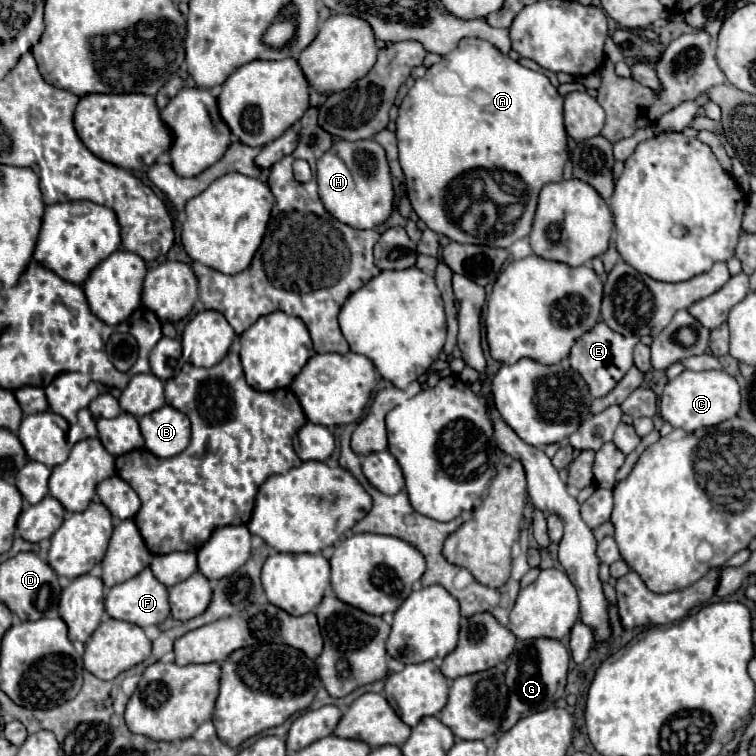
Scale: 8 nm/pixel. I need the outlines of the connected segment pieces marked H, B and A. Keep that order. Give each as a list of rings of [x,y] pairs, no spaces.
[[[336,140],[318,160],[318,194],[326,210],[352,228],[376,228],[392,212],[394,190],[384,148],[376,140]]]
[[[164,406],[140,418],[140,430],[146,448],[158,458],[172,458],[190,442],[190,420],[172,406]]]
[[[464,38],[452,54],[442,56],[442,60],[428,68],[424,78],[418,78],[414,86],[408,90],[400,104],[400,112],[396,118],[396,138],[398,138],[398,160],[406,176],[408,186],[408,198],[412,202],[414,212],[426,226],[438,234],[448,236],[454,242],[468,242],[468,244],[486,244],[496,248],[508,248],[512,242],[526,238],[532,228],[532,218],[538,202],[538,192],[548,182],[560,182],[562,170],[568,160],[568,146],[566,146],[566,130],[562,120],[562,102],[564,98],[558,94],[558,90],[550,84],[550,80],[534,72],[530,68],[524,68],[516,60],[512,60],[506,54],[500,54],[490,42],[478,40],[478,38]]]

